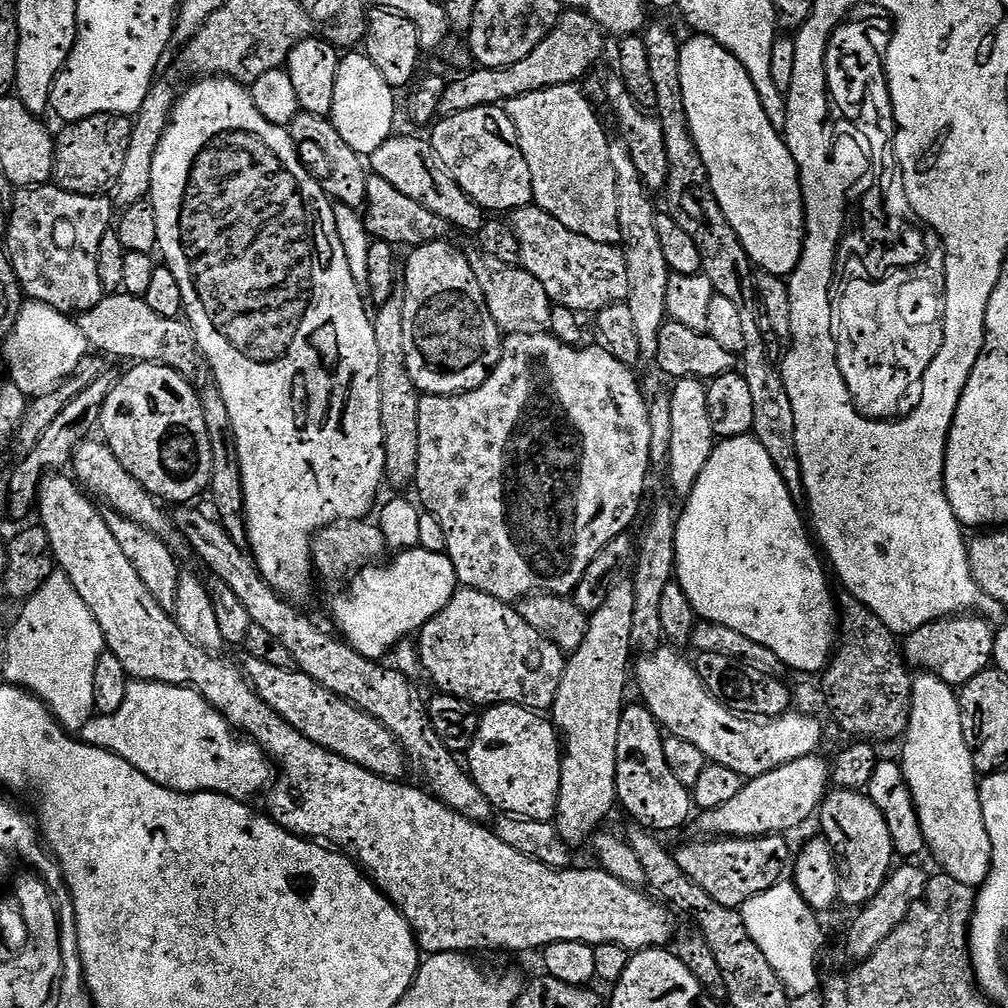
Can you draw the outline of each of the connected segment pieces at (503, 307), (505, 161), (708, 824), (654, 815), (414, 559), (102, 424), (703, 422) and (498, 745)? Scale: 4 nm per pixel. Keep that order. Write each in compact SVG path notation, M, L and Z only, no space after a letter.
M482 251L475 255L471 257L472 269L478 278L478 286L482 286L482 294L486 294L486 306L490 306L490 314L501 333L536 330L551 321L552 299L546 294L546 286L542 286L534 274L527 272L523 266L498 262L498 258L490 258Z
M478 106L474 110L462 110L462 114L437 119L432 130L430 143L438 158L446 162L446 170L450 170L454 182L458 182L464 193L476 205L483 208L485 213L511 214L533 203L530 166L526 166L526 154L522 154L522 146L518 142L518 130L514 122L510 122L507 111L503 107Z
M820 754L798 758L798 762L786 762L770 774L753 776L731 802L714 810L700 812L695 817L697 833L712 838L747 840L749 836L775 836L788 834L791 828L804 824L817 815L818 809L830 791L830 764Z
M629 703L620 716L618 726L618 770L616 799L636 819L639 827L653 833L665 834L680 828L694 816L692 793L678 782L666 762L663 746L666 739L660 723L643 703Z
M412 546L409 552L400 552L389 564L377 563L375 566L365 566L351 577L348 592L336 596L332 600L332 616L341 628L343 639L352 645L353 650L362 654L368 660L377 662L385 659L384 655L391 653L396 645L407 641L411 634L419 633L430 618L434 618L448 605L450 598L458 591L458 581L454 562L450 562L447 554L431 552L419 546Z
M133 363L132 368L125 376L121 375L116 381L116 385L110 390L110 394L106 398L106 402L100 411L99 431L104 431L102 435L103 443L108 445L109 450L114 454L114 458L118 458L118 462L122 462L122 466L126 466L126 470L134 478L138 478L138 482L142 482L142 486L152 495L153 498L167 502L169 500L172 506L184 506L195 496L200 496L209 491L208 483L212 477L212 459L210 458L210 434L206 434L206 418L202 418L202 402L197 385L193 381L188 380L181 372L176 372L172 368L167 368L161 364L142 364Z
M682 378L671 386L673 388L668 401L670 402L670 423L674 426L674 434L670 434L666 477L668 476L673 490L680 495L680 498L687 498L694 490L702 470L706 470L706 462L710 462L710 454L715 450L718 438L714 434L714 426L710 426L708 384L694 378Z
M494 704L481 715L480 730L471 750L466 753L466 768L472 781L483 790L486 799L492 803L493 809L527 820L552 820L556 814L560 793L561 755L560 733L551 719L517 704Z

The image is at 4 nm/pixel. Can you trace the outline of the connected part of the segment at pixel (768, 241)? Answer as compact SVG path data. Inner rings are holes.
M696 34L691 38L693 40L687 41L685 39L680 45L682 102L686 106L686 118L694 142L698 146L698 154L702 154L702 162L706 162L706 170L710 178L710 186L714 190L714 198L718 198L718 206L722 206L722 214L726 214L726 222L730 222L730 226L734 226L734 234L738 234L738 242L742 242L742 246L749 258L752 259L753 265L760 272L769 272L775 276L787 278L798 266L804 249L804 195L800 185L800 171L790 154L788 143L784 141L781 129L775 128L770 122L770 118L766 118L766 110L762 110L762 98L758 98L758 90L754 90L754 82L750 82L750 74L746 74L742 62L738 62L738 58L734 58L734 54L730 54L730 50L726 50L716 40L711 40L708 36Z

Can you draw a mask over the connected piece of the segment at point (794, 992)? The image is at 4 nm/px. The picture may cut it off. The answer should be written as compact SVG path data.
M781 882L770 886L770 890L762 890L762 894L754 894L754 898L750 898L750 902L746 902L738 909L742 922L746 922L746 930L750 930L750 938L754 938L755 944L758 945L758 950L762 950L762 954L766 954L766 962L770 962L770 966L774 966L774 974L778 974L778 978L782 978L782 982L786 986L789 996L799 998L799 996L808 996L812 991L819 989L822 984L822 976L820 980L820 968L816 965L816 955L820 952L820 947L824 944L824 932L820 929L817 913L812 911L812 907L807 904L802 898L802 894L796 889L795 883Z

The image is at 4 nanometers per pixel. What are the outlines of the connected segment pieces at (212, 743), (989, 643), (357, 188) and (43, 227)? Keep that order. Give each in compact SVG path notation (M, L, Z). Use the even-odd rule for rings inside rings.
M132 680L119 710L112 716L92 715L78 736L90 746L118 754L134 770L142 770L150 782L175 792L221 792L247 801L248 796L260 791L261 795L274 776L272 761L254 740L237 735L200 692L178 684Z
M979 614L945 616L943 620L936 620L903 637L904 659L913 669L934 674L951 688L959 690L993 663L997 629L988 624L991 623Z
M301 111L290 125L290 131L292 141L300 149L300 158L304 162L305 168L311 170L312 177L320 183L326 195L333 201L351 208L363 209L368 198L369 177L365 161L360 153L350 150L350 146L346 146L346 142L342 142L331 119Z
M37 186L35 188L19 189L19 191L11 197L10 203L12 203L12 208L10 207L10 215L8 217L8 235L6 237L6 243L8 243L8 245L6 245L6 251L8 257L12 260L14 274L18 278L20 288L24 292L25 297L27 297L28 300L37 300L38 302L42 302L46 306L50 306L54 310L58 310L65 314L79 314L86 310L90 310L94 306L98 306L98 302L106 295L102 282L98 278L98 246L102 246L102 238L113 227L113 201L109 199L107 195L83 196L82 194L67 192L66 190L62 190L55 186Z

